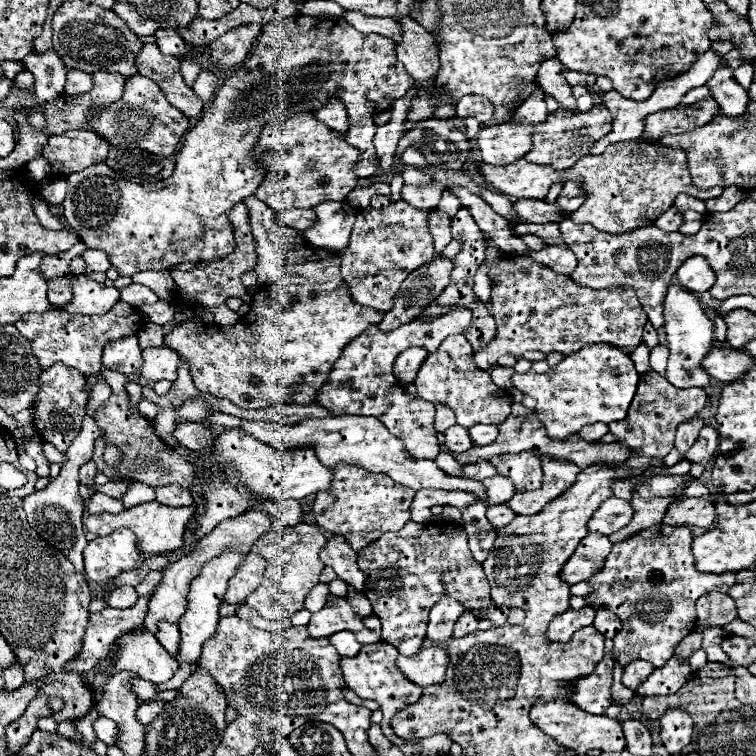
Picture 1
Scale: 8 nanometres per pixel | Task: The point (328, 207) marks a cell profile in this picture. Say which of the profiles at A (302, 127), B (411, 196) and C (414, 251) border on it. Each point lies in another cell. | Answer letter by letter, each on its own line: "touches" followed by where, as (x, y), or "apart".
A: touches (329, 200)
B: apart
C: touches (350, 232)

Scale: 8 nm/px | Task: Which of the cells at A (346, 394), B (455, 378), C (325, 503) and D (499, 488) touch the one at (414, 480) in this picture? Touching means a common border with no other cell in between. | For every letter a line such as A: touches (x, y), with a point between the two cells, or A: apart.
A: touches (387, 430)
B: apart
C: touches (376, 472)
D: touches (484, 491)

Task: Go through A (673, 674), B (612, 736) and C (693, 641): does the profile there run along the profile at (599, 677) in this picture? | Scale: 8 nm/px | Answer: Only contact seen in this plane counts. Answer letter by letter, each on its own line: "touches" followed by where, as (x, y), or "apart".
A: apart
B: touches (583, 709)
C: apart

